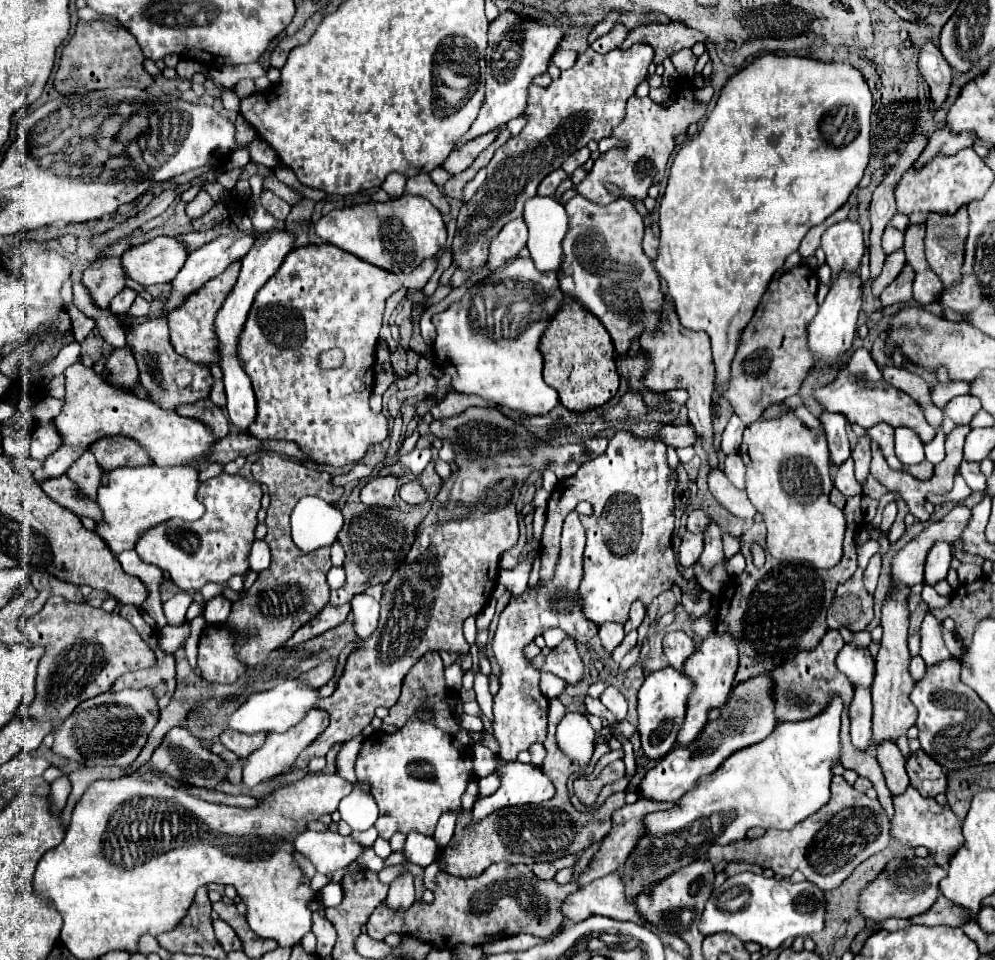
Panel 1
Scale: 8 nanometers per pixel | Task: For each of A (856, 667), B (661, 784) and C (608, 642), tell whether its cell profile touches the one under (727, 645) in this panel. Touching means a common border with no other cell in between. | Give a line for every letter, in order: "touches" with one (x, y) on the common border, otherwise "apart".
A: apart
B: touches (696, 737)
C: apart

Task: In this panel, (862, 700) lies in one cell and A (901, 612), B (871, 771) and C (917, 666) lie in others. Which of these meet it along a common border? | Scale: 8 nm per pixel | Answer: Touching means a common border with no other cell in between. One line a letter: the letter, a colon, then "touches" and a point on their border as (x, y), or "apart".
A: touches (870, 719)
B: touches (851, 739)
C: apart

